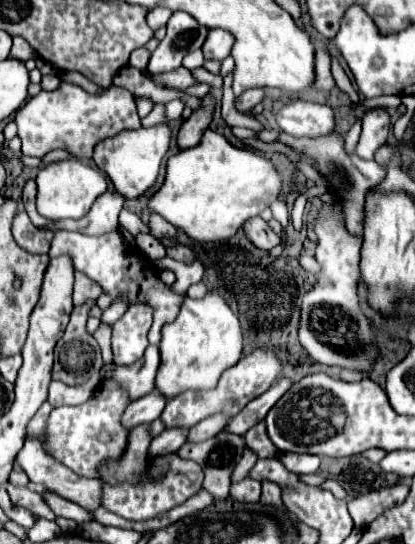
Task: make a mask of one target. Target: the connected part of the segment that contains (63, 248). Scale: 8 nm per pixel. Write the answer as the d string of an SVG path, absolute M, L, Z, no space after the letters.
M57 230L55 238L51 242L49 252L63 252L73 258L75 270L87 274L91 280L95 280L105 294L111 296L111 300L117 300L119 296L125 296L129 304L147 304L153 308L153 326L149 330L149 342L159 344L161 342L161 328L163 324L177 318L181 304L185 300L183 294L173 292L171 286L163 284L155 272L155 268L145 260L145 256L139 250L131 250L125 246L123 236L119 230L101 234L101 236L87 236L81 232L69 232L69 230Z

